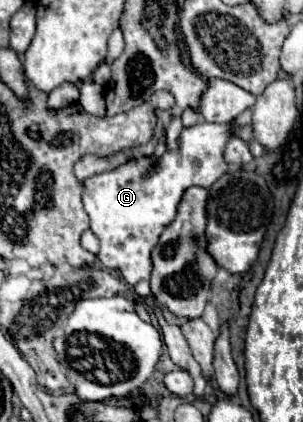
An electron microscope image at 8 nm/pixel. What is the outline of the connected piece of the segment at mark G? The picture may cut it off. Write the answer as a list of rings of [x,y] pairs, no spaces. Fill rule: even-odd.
[[[199,121],[185,127],[179,135],[179,147],[167,149],[159,159],[149,155],[129,159],[111,171],[83,179],[81,199],[91,219],[91,231],[101,243],[101,251],[97,253],[99,261],[107,269],[119,269],[129,285],[137,285],[143,279],[149,281],[153,271],[151,251],[163,229],[175,219],[185,189],[193,185],[211,189],[211,185],[227,173],[223,151],[233,135],[249,143],[253,139],[253,129],[251,125],[233,127],[233,123],[217,125]]]

